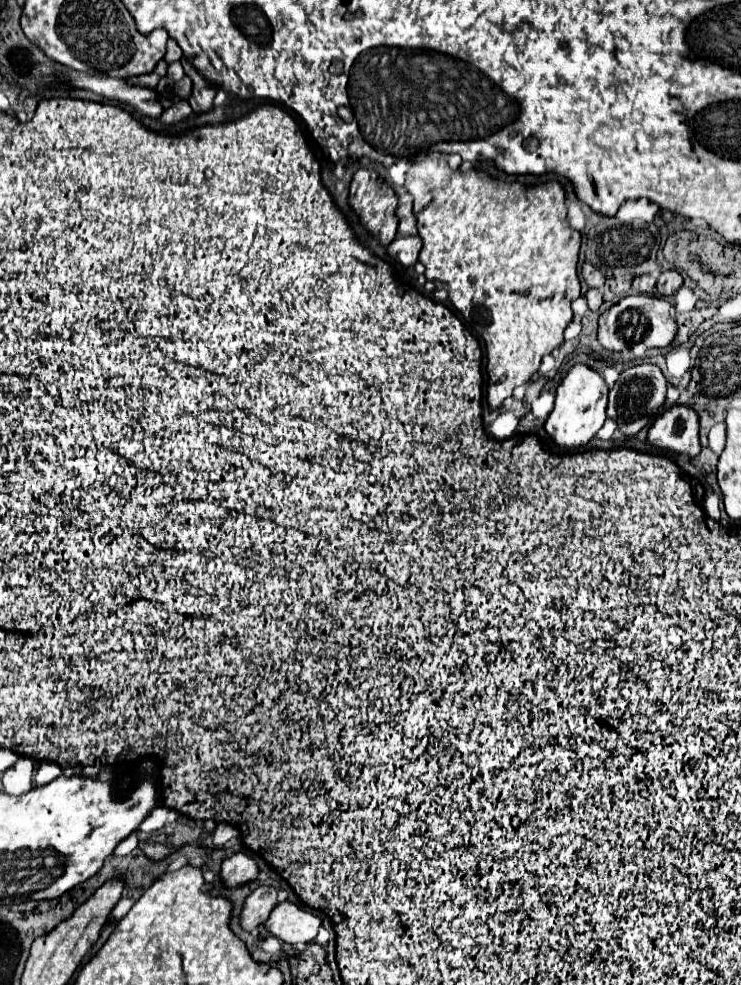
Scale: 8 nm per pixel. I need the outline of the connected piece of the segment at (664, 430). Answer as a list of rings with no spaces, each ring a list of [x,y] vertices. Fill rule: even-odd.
[[[675,405],[663,411],[649,429],[649,443],[653,447],[687,453],[689,457],[699,455],[699,415],[693,407]]]

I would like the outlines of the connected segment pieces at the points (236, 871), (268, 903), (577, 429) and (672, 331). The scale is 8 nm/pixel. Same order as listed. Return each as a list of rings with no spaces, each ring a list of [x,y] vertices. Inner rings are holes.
[[[233,853],[221,863],[221,885],[223,887],[241,887],[257,879],[257,863],[245,853]]]
[[[259,885],[247,899],[239,917],[239,923],[245,931],[253,931],[259,925],[267,921],[267,915],[271,913],[271,907],[275,907],[277,901],[277,889]]]
[[[583,363],[573,365],[569,369],[567,377],[557,387],[555,407],[545,423],[547,435],[563,449],[577,449],[577,447],[587,445],[589,439],[595,437],[595,433],[603,427],[603,423],[607,419],[607,415],[605,415],[607,393],[609,393],[607,383],[595,369],[591,369],[589,365],[583,365]]]
[[[627,295],[599,317],[599,343],[609,351],[623,351],[635,343],[647,347],[667,347],[677,335],[677,323],[671,317],[671,303],[655,295]]]

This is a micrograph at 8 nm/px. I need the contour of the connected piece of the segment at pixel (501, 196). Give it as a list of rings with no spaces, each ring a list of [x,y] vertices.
[[[445,155],[417,157],[405,173],[405,187],[415,199],[417,229],[423,239],[419,261],[425,265],[425,277],[447,289],[467,327],[485,341],[489,407],[499,409],[517,385],[529,383],[541,359],[563,343],[563,331],[573,319],[571,301],[579,297],[581,289],[577,277],[581,233],[567,223],[565,189],[559,181],[535,187],[517,181],[493,181],[491,175],[477,167],[467,173],[451,169]]]

